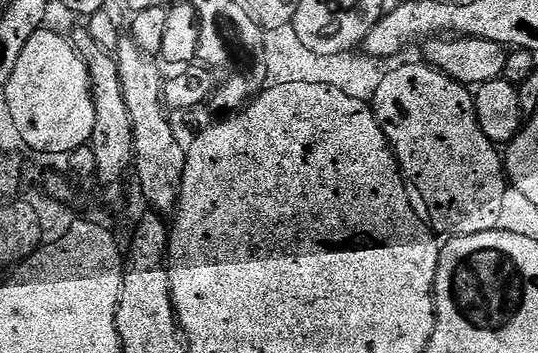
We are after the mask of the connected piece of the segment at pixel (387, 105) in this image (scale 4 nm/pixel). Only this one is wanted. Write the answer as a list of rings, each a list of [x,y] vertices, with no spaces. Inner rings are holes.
[[[421,64],[422,66],[398,66],[395,70],[387,69],[384,73],[383,80],[380,86],[376,89],[375,96],[372,101],[372,109],[378,127],[384,132],[386,141],[390,143],[391,150],[394,151],[394,157],[398,159],[398,169],[404,175],[405,181],[411,187],[418,189],[418,194],[422,197],[422,202],[426,205],[424,209],[425,217],[428,219],[428,225],[435,235],[457,236],[472,236],[480,232],[488,232],[489,230],[499,229],[502,218],[502,201],[506,198],[506,190],[508,191],[508,179],[504,169],[504,158],[500,153],[499,147],[495,143],[488,140],[488,136],[484,136],[484,132],[478,123],[476,116],[476,108],[474,107],[474,95],[467,87],[458,82],[454,78],[450,78],[447,74],[440,70],[434,69],[429,64]]]

